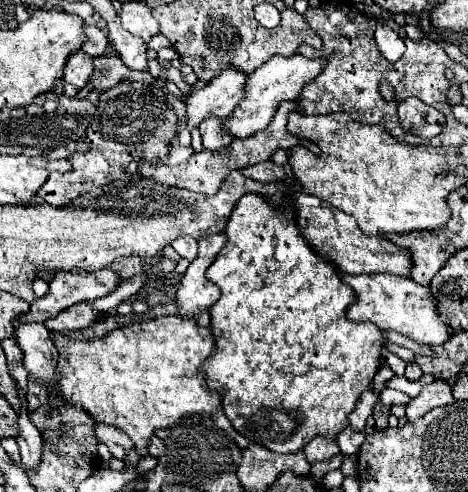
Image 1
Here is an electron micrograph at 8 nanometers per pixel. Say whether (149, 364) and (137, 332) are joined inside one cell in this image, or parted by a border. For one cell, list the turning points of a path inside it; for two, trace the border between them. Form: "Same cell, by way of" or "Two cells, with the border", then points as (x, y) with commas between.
Same cell, by way of (148, 348)

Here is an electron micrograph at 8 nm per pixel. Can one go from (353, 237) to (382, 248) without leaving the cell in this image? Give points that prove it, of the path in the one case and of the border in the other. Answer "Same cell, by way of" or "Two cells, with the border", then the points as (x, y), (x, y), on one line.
Same cell, by way of (368, 241)

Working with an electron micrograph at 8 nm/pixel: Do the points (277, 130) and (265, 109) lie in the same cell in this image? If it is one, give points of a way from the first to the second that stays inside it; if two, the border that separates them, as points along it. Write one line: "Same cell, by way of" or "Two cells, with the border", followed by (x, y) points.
Two cells, with the border (234, 137), (246, 138), (255, 132), (264, 130), (275, 117), (278, 105), (281, 102), (298, 101)

